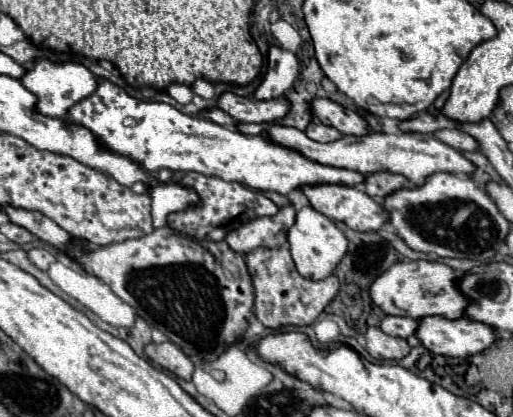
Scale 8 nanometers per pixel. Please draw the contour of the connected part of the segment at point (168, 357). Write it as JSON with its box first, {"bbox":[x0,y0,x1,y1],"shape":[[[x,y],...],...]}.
{"bbox":[145,341,195,381],"shape":[[[171,341],[159,343],[159,345],[157,343],[149,343],[145,347],[145,353],[147,353],[147,357],[153,363],[161,365],[163,369],[175,373],[177,377],[181,377],[185,381],[191,381],[195,365],[191,363],[191,359],[175,343],[171,343]]]}

